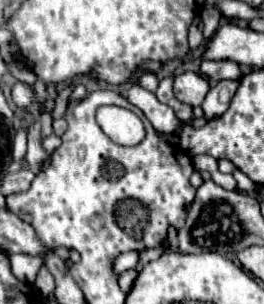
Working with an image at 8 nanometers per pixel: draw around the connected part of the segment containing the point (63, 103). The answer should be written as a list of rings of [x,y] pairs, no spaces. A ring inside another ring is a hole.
[[[70,85],[70,86],[68,86],[68,88],[63,89],[58,94],[58,96],[55,100],[56,106],[52,113],[53,120],[63,117],[63,115],[67,109],[69,96],[70,96],[71,92],[73,91],[73,89],[74,89],[74,86]]]

